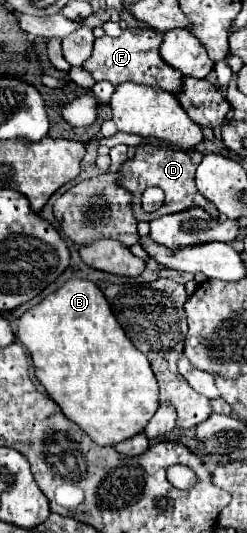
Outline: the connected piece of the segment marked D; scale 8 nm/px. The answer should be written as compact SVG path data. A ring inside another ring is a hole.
M150 143L138 145L134 157L128 159L122 165L120 179L118 179L118 183L124 185L124 189L128 189L132 193L134 217L138 221L152 221L152 219L156 219L160 215L166 215L166 213L180 213L180 211L186 211L186 209L192 209L192 207L200 207L206 213L210 213L210 217L214 221L218 221L220 213L214 209L212 203L208 203L206 197L202 197L198 193L198 189L194 185L194 173L196 173L196 167L200 165L200 161L202 161L202 153L196 151L196 149L186 149L184 151L184 149L174 149L174 147L156 147L156 145L150 145ZM146 187L160 187L166 193L164 205L154 213L144 213L142 205L140 205L140 197L142 197Z

